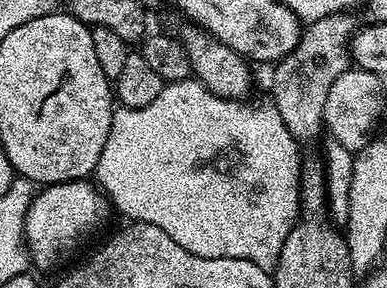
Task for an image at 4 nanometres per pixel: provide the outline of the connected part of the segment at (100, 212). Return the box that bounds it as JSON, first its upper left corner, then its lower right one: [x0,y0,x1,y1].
[24,180,110,270]

